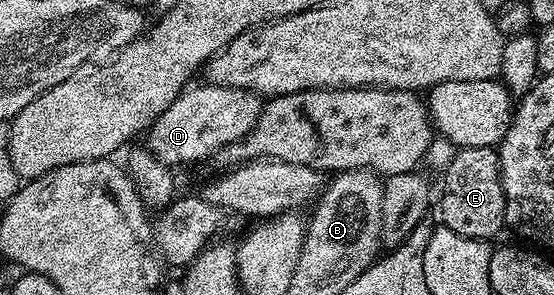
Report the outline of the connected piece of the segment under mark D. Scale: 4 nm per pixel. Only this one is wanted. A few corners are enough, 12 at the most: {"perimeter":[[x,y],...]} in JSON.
{"perimeter":[[182,90],[145,144],[170,168],[241,141],[261,114],[250,90]]}

